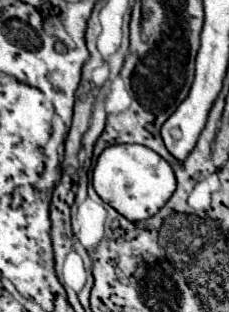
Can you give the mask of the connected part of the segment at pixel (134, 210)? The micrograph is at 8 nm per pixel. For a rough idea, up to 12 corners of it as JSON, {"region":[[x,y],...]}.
{"region":[[147,146],[99,154],[93,188],[121,216],[157,214],[173,168]]}

